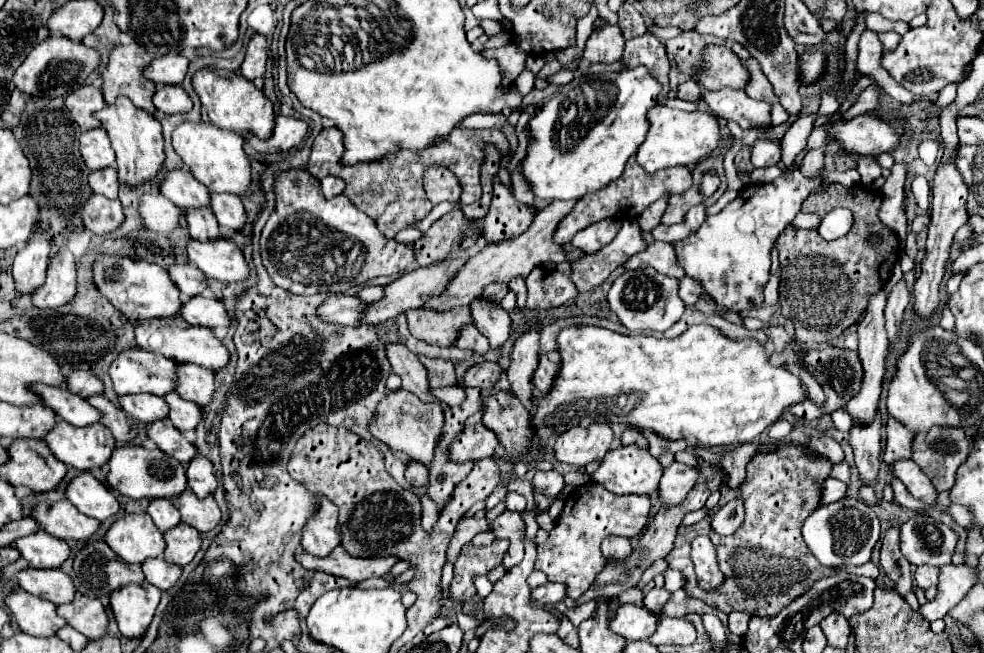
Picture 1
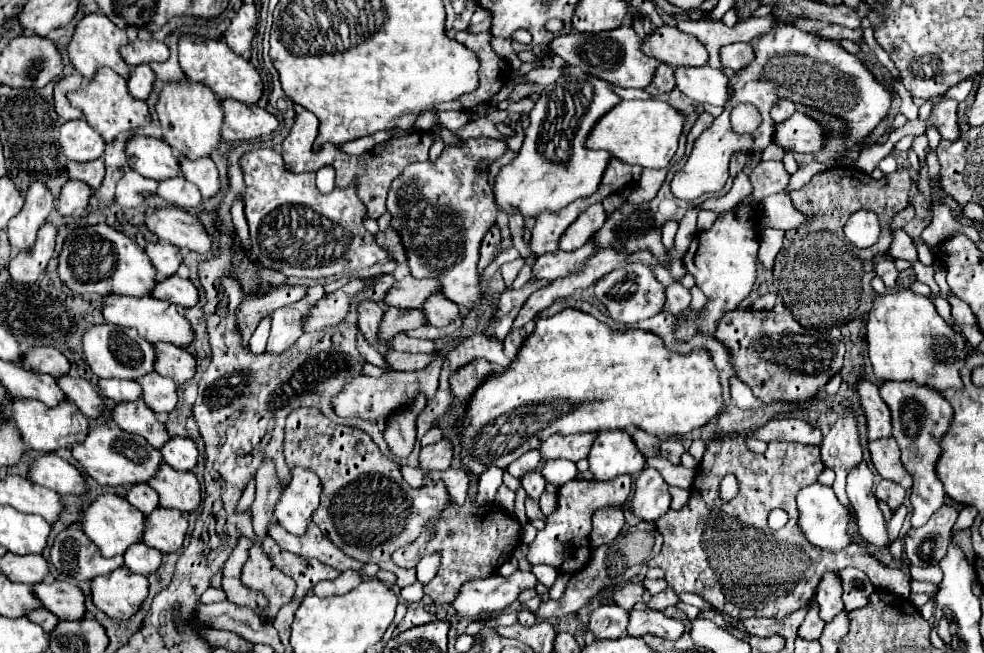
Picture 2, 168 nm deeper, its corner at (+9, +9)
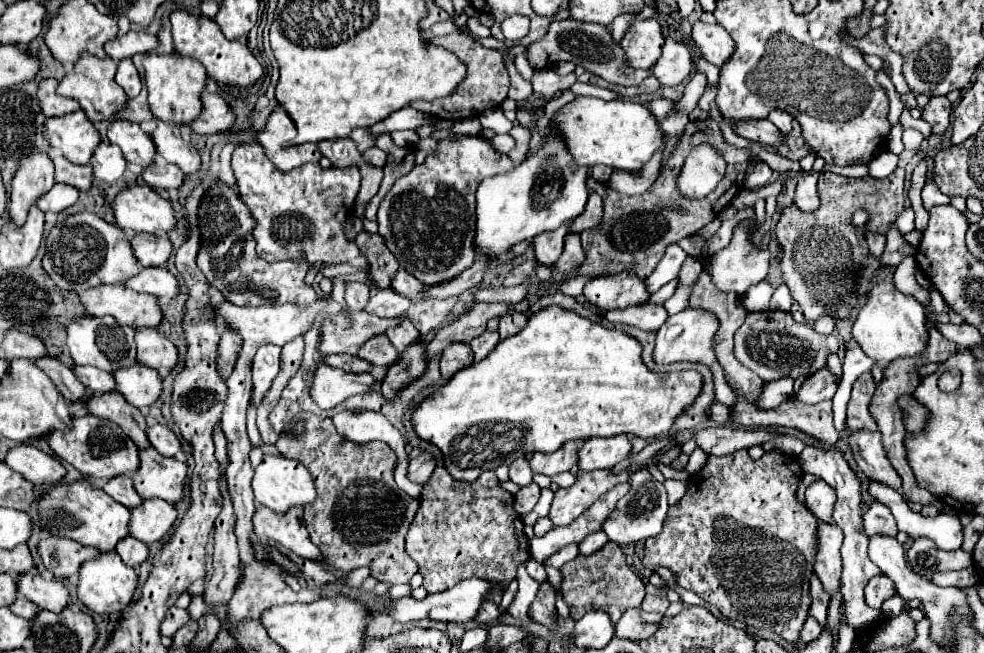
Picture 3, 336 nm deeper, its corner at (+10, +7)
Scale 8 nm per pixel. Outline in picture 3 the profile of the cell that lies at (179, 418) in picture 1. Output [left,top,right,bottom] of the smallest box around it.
[113,364,161,408]

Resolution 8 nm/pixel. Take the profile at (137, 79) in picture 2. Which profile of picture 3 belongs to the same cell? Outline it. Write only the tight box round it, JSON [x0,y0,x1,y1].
[115,58,141,98]

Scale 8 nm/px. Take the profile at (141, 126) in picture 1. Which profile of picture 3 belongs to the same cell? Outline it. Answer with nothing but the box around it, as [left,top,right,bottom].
[57,52,127,122]

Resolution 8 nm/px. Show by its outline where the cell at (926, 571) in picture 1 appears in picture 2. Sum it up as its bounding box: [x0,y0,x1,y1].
[910,566,942,584]

